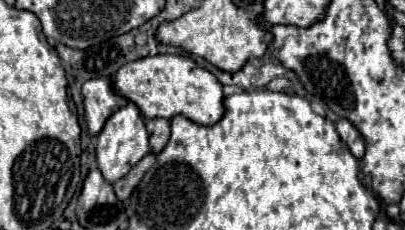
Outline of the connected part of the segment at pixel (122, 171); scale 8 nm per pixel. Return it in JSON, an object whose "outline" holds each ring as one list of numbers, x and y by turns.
{"outline":[[128,102,124,108,114,112,106,120,102,132,98,134,98,140,96,140,98,168,100,168,102,176,104,176,104,180,114,184,122,176,126,176,130,172,130,168,138,160,142,160,148,152,150,152,150,146,148,146,148,132,146,132,146,126,144,126,144,118,142,118,140,110,136,108,136,104]]}

